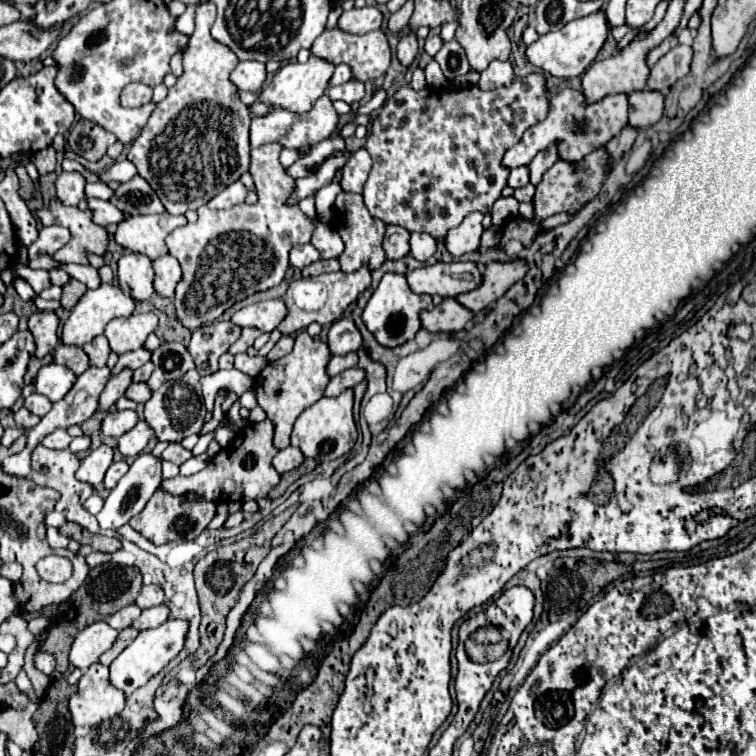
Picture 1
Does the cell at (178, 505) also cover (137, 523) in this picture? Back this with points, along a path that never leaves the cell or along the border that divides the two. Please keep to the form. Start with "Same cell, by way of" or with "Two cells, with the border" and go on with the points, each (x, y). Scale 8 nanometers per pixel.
Same cell, by way of (159, 520)

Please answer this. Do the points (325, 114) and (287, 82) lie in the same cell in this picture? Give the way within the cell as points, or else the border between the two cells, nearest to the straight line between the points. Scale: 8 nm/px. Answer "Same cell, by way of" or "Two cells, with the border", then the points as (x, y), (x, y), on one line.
Two cells, with the border (253, 114), (263, 116), (271, 109), (278, 108), (297, 113), (309, 112), (315, 106), (315, 103), (327, 93)

